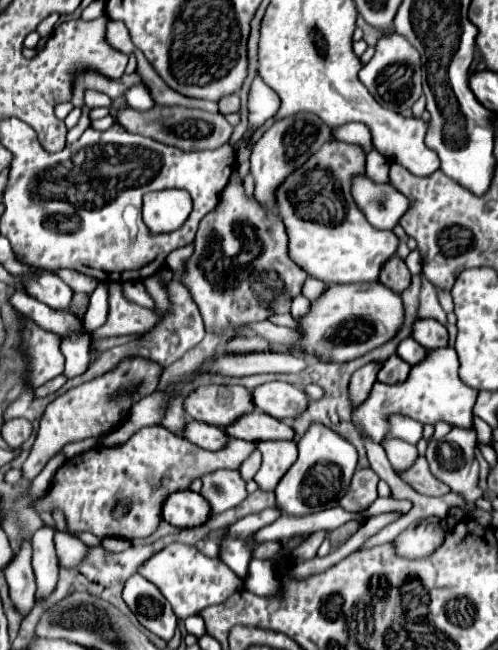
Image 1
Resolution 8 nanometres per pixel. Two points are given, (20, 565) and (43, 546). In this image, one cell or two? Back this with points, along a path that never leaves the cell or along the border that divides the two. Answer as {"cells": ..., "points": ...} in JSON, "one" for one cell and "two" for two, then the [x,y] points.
{"cells":"two","points":[[31,536],[31,544],[33,549],[31,564],[34,568],[36,578],[36,599]]}

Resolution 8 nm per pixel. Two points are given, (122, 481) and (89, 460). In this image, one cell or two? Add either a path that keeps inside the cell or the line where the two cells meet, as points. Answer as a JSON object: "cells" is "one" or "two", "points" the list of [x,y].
{"cells":"one","points":[[108,479],[100,461]]}

